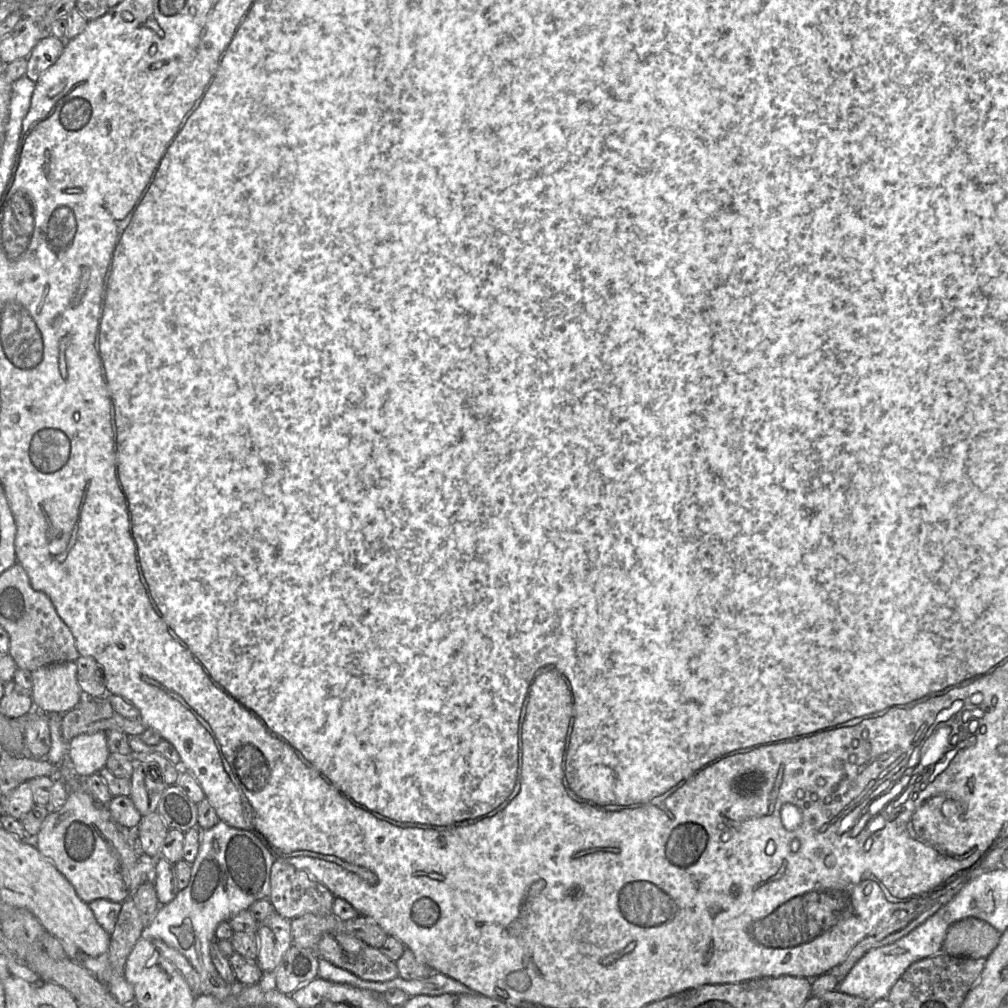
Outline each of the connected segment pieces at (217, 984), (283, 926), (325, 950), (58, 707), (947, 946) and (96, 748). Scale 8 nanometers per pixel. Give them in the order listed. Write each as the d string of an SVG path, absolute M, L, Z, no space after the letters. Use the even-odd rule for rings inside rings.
M219 821L212 828L201 831L188 885L171 902L159 906L152 921L145 927L148 938L162 940L189 961L200 976L204 994L225 999L243 986L238 981L227 983L220 976L212 963L211 944L216 940L215 930L221 922L247 910L257 900L268 899L274 861L254 834Z
M272 913L259 922L256 935L259 941L256 962L265 975L273 975L292 946L291 921Z
M327 933L322 936L316 948L319 959L324 959L367 981L385 982L399 976L396 963L360 939L344 933Z
M75 661L42 666L31 672L34 709L45 714L65 714L83 699Z
M968 917L950 925L942 952L955 957L986 959L997 947L1001 933L989 923Z
M106 733L81 734L68 743L68 757L75 774L84 779L105 767L110 752Z

